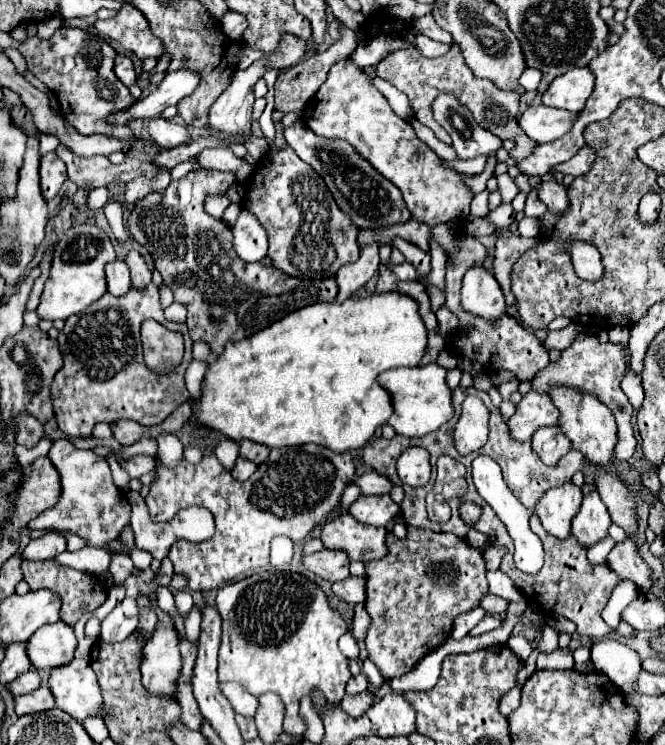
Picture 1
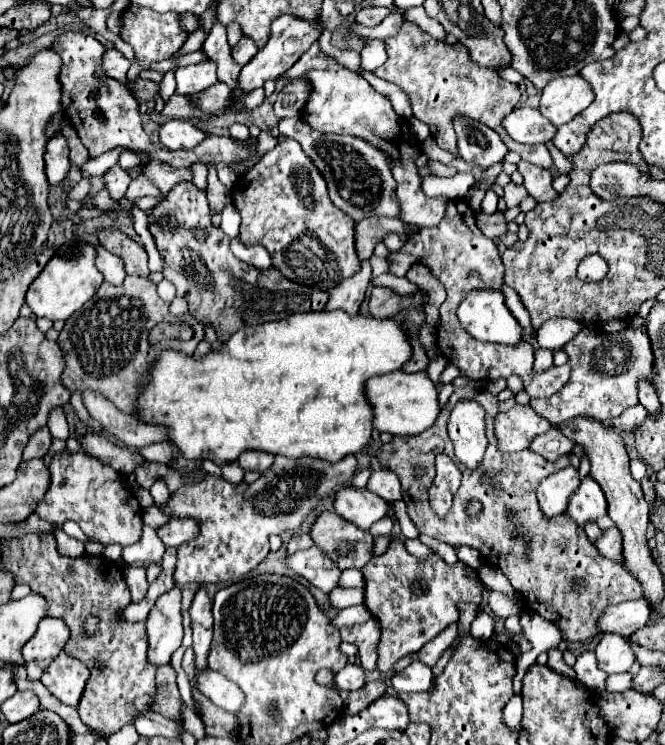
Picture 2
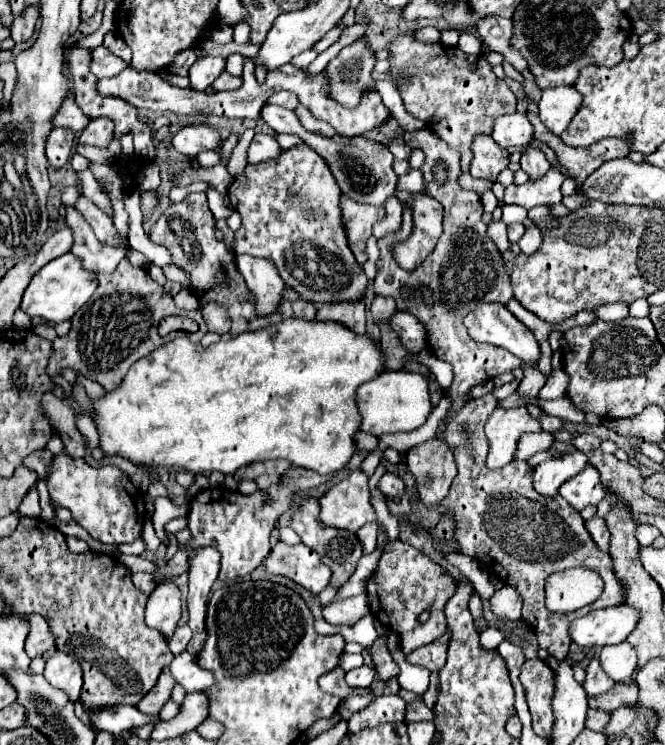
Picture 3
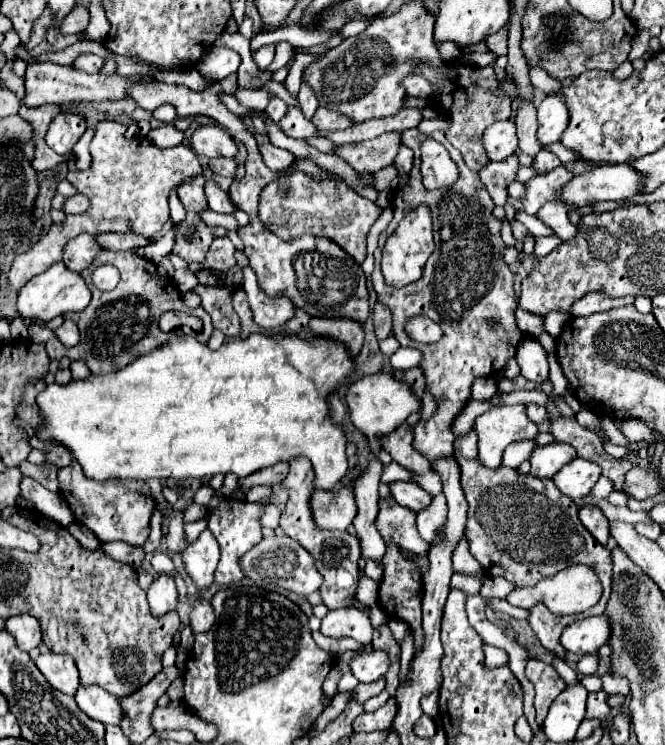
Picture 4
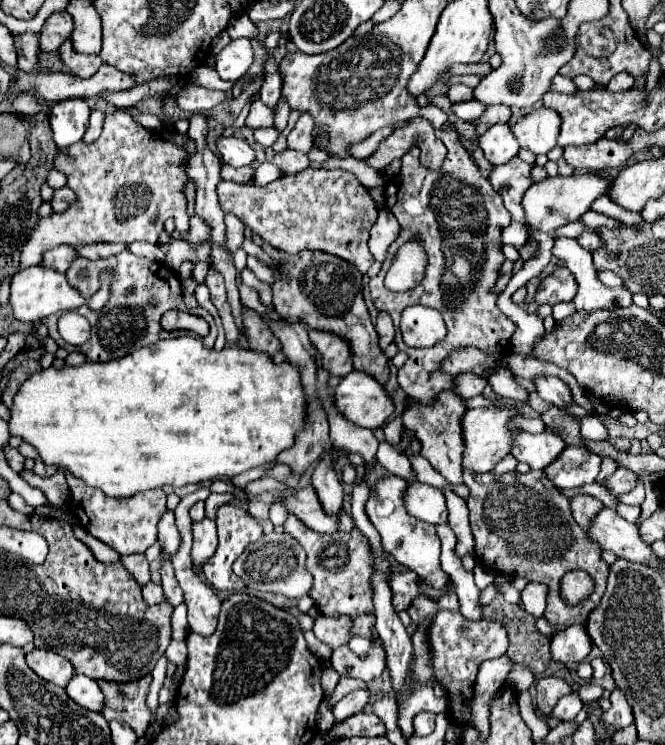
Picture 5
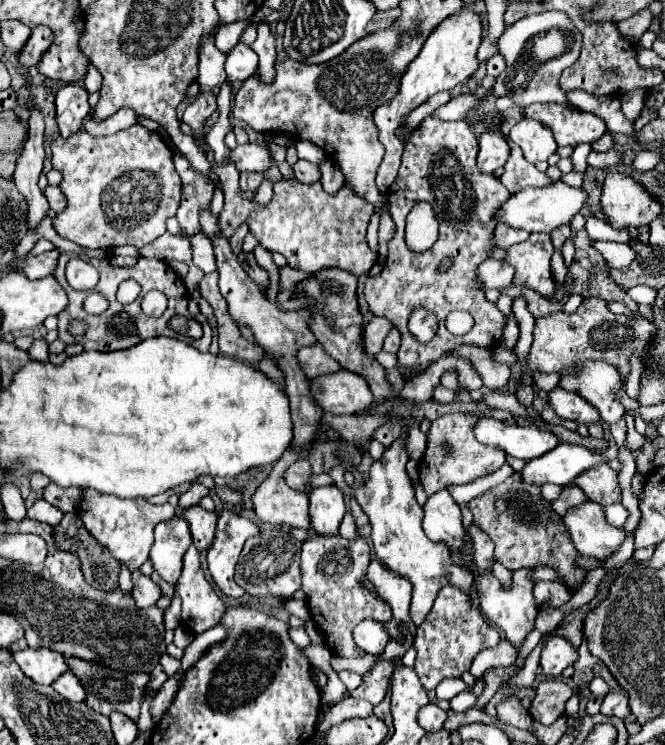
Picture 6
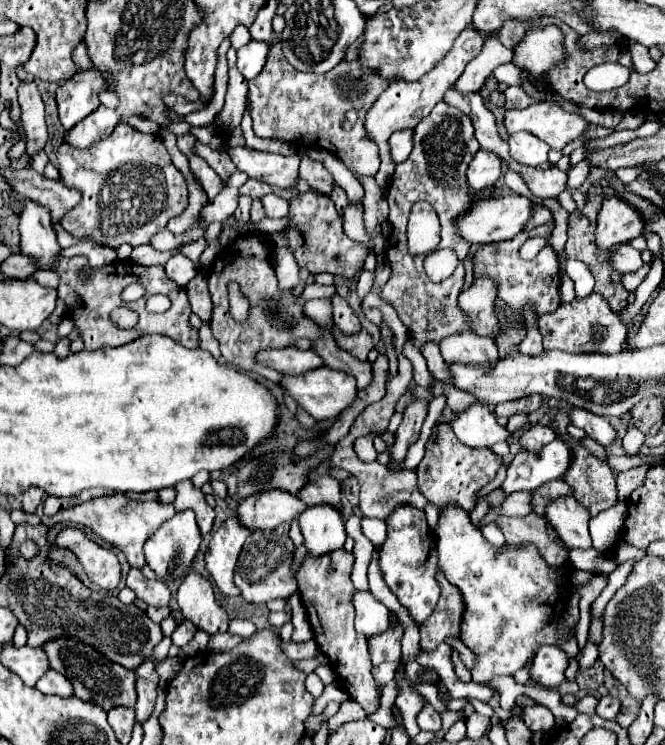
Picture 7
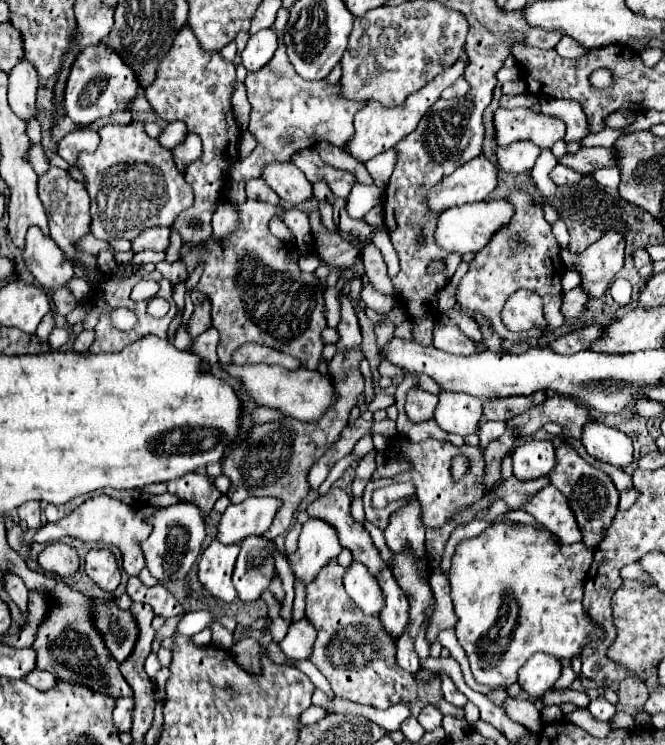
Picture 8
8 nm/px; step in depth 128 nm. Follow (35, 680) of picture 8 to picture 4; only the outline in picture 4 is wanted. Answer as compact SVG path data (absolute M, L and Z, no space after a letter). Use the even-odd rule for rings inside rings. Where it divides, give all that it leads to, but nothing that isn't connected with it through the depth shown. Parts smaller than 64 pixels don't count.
M78 688L76 692L76 704L84 710L84 714L88 714L92 720L98 720L102 724L120 724L124 718L124 710L120 706L120 702L104 692L102 688Z

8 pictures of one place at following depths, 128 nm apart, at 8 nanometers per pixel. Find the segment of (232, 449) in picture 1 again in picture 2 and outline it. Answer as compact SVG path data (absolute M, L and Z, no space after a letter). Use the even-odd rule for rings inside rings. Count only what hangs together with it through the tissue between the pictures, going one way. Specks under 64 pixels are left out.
M234 460L234 464L222 464L220 470L222 470L222 476L228 478L230 482L234 482L234 484L240 484L240 480L244 476L244 470L240 468L240 464L236 460Z

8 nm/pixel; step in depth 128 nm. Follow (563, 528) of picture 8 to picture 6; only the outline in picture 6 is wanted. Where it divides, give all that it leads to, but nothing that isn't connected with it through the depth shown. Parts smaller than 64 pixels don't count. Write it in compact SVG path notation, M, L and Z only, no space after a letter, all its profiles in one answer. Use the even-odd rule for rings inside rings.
M596 502L582 504L564 516L570 538L582 556L596 560L608 560L624 542L624 528L616 528L606 522L604 508Z

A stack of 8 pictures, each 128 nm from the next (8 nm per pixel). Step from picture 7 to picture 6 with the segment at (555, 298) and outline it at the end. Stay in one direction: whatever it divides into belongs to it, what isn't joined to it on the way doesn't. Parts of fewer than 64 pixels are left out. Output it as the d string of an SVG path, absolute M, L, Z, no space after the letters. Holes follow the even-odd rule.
M530 234L526 242L514 244L508 248L506 262L516 268L514 284L522 284L532 290L540 290L540 294L550 296L554 292L554 278L550 272L550 258L554 246L550 236Z

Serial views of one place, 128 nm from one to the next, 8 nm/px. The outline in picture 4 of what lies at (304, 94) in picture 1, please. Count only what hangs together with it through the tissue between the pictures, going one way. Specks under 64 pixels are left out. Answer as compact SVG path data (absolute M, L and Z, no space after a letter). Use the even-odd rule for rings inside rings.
M236 90L234 94L242 106L264 110L268 106L268 100L274 96L268 90Z

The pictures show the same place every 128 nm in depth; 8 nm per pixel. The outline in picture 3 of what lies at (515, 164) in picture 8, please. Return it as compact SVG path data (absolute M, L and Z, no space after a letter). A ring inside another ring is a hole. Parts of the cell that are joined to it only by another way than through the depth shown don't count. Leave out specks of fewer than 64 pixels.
M556 86L542 90L542 100L538 104L540 120L544 126L560 136L564 128L568 128L570 120L578 112L582 102L582 94L574 86Z

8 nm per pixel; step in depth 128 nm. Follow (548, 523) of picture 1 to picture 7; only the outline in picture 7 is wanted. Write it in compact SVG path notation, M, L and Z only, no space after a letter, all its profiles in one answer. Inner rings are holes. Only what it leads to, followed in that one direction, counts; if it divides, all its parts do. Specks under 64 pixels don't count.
M486 404L462 410L458 420L452 422L452 428L458 440L470 448L490 448L512 438L510 430L496 422L496 416ZM530 426L528 430L520 432L518 436L518 444L522 450L528 450L528 452L538 452L542 446L546 446L548 442L552 442L556 436L552 432L550 426Z

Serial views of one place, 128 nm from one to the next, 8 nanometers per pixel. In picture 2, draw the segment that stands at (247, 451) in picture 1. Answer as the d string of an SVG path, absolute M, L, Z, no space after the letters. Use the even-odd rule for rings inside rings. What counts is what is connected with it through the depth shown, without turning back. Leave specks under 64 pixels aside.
M242 452L238 458L238 464L244 470L258 470L264 472L268 466L272 466L274 456L268 452Z

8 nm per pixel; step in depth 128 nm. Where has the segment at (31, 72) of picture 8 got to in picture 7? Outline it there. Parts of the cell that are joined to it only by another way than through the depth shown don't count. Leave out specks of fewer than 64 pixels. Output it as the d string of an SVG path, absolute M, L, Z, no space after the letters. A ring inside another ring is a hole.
M24 82L18 88L18 102L22 106L22 124L26 134L26 154L28 164L32 166L34 156L44 148L48 140L46 132L46 120L44 120L44 102L40 98L40 92L34 82Z

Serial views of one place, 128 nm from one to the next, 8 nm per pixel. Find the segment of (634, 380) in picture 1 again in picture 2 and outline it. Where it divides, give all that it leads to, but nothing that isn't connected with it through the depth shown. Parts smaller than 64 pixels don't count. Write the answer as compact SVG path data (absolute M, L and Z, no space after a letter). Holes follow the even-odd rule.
M636 404L632 408L628 408L620 418L614 418L614 420L604 420L604 424L616 428L616 430L628 430L628 432L634 432L636 424L640 424L644 418L648 416L646 408L642 404Z

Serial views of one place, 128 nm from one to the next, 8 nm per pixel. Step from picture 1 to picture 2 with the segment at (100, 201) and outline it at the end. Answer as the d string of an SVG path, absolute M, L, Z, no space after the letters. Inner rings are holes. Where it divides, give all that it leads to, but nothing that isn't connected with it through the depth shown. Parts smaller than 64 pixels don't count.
M80 180L72 190L70 190L70 194L68 194L68 198L72 198L72 200L78 200L78 202L86 202L86 198L92 194L92 184L90 184L90 180Z

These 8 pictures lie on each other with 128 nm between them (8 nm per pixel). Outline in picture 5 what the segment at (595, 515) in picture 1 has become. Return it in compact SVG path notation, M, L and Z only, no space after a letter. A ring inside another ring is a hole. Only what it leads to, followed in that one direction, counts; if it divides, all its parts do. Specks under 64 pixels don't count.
M566 446L560 458L544 468L544 472L556 488L572 490L584 484L592 484L600 472L600 462L602 458L586 448Z

